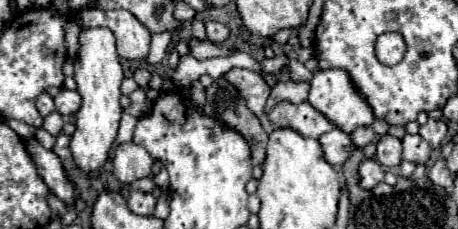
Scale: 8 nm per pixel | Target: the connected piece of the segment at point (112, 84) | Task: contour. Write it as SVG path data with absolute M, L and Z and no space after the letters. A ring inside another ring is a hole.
M82 28L78 36L78 52L74 60L74 80L78 84L78 94L82 96L82 106L76 112L76 132L72 134L70 150L76 166L92 176L96 176L108 162L108 152L118 134L118 122L122 116L120 108L120 82L124 78L120 56L116 52L116 40L108 28Z

